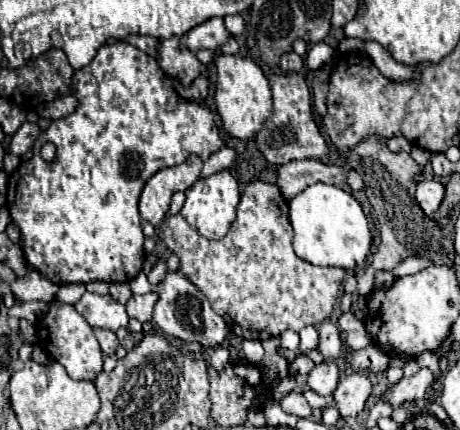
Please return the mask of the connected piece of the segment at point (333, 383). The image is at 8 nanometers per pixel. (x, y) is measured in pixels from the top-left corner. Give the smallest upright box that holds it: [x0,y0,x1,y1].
[308,360,340,396]

